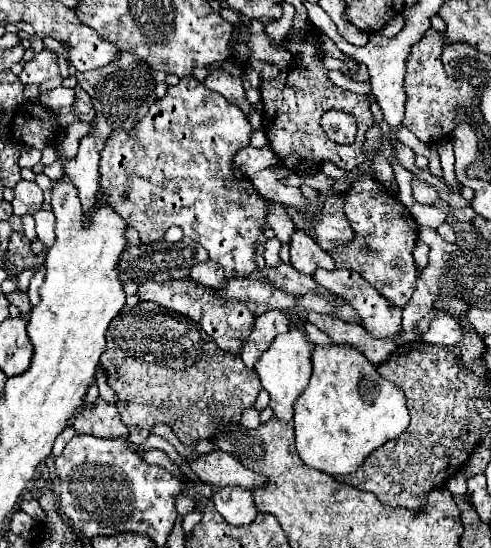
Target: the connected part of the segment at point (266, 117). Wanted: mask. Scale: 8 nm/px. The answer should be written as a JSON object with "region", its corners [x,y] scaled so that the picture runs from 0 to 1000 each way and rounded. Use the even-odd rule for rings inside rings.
{"region":[[[637,44],[609,66],[585,62],[568,88],[556,84],[552,69],[532,62],[507,62],[499,47],[487,47],[487,66],[470,73],[475,109],[503,124],[511,120],[532,135],[532,182],[536,182],[536,237],[548,252],[552,274],[568,285],[568,299],[585,310],[617,321],[642,321],[654,310],[658,292],[682,296],[690,307],[727,307],[743,292],[743,245],[760,230],[760,208],[752,197],[747,172],[723,172],[686,161],[670,142],[654,113],[654,91],[646,77],[646,55]],[[690,197],[715,204],[727,219],[727,252],[715,266],[686,266],[658,248],[650,215],[674,201]]]}

